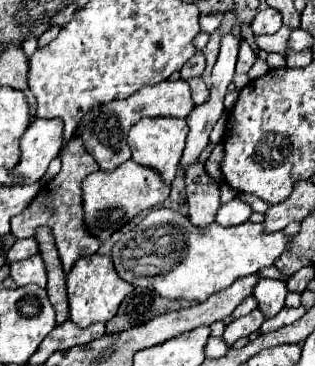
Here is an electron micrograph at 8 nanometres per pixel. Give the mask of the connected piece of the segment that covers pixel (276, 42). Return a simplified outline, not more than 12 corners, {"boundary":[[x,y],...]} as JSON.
{"boundary":[[282,26],[274,36],[254,36],[260,50],[284,54],[290,28]]}

